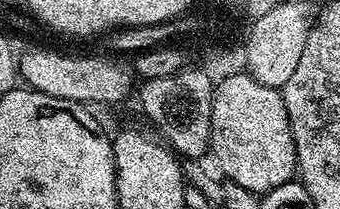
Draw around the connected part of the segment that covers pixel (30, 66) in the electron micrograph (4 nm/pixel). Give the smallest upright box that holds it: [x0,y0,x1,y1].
[19,50,134,104]

